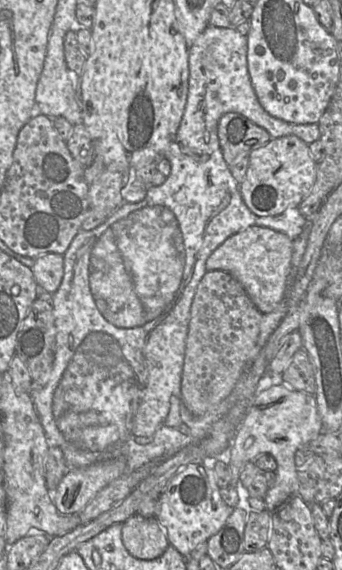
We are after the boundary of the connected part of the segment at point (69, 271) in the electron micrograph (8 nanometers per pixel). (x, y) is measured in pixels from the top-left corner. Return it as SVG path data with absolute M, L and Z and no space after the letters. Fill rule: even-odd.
M208 25L205 28L205 30L199 35L199 37L189 48L189 81L186 108L175 139L163 155L164 158L167 158L170 161L170 175L166 178L165 182L161 186L148 186L146 197L142 201L137 203L124 202L98 227L90 231L80 230L80 232L74 237L69 248L63 255L64 276L60 287L52 296L52 307L57 330L54 365L47 383L42 387L34 387L30 392L30 396L39 415L49 446L58 446L61 448L69 468L87 467L101 461L107 461L122 457L126 460L127 471L135 471L149 463L166 460L167 458L174 456L187 446L197 444L204 440L208 436L209 430L212 425L222 418L218 417L218 415L226 411L238 396L239 400L242 398L244 384L248 380L248 373L250 368L253 366L253 363L259 355L263 346L266 345L269 337L272 334L272 331L275 331L273 330L276 329L274 327L278 327L278 325L275 325L275 323L279 320L279 318L283 319L287 314L286 303L288 301L288 294L291 290L298 269L300 267L297 263L292 264L292 257L290 274L288 275L288 288L286 288L284 298L281 301L280 305L276 308L276 310L271 313L262 315L257 344L250 352L250 355L247 358L245 365L243 366L241 376L231 394L226 399L224 399L215 409L208 412L207 414L201 417L193 416L186 408L182 398L181 377L184 363L186 339L191 317L191 305L196 293L196 289L201 279L207 272L206 261L208 257L227 238L251 226L270 228L283 233L291 240L294 240L302 233L306 222L308 221L307 218L301 215L298 207L288 208L278 216L269 217L259 217L249 210L240 195L239 184L233 178L229 166L223 159L217 134L218 121L220 117L225 113L234 112L245 116L258 126L264 128L270 134L272 139L293 135L300 138L306 144L311 144L312 142L320 140L320 130L318 123L288 123L271 116L264 110L264 108L258 101L250 80L247 65L247 49L247 36L241 35L234 27L221 28Z

